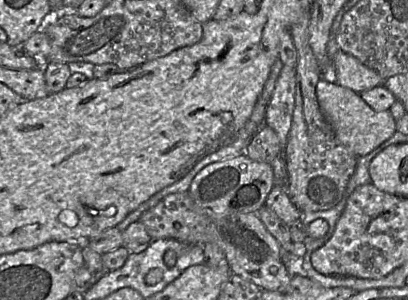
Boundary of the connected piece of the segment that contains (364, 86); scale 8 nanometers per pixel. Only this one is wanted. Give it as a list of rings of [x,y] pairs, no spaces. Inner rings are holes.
[[[339,49],[333,59],[336,84],[349,88],[357,94],[383,86],[383,79],[376,71],[366,67],[353,56]]]

